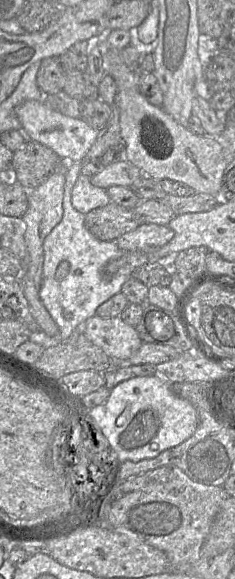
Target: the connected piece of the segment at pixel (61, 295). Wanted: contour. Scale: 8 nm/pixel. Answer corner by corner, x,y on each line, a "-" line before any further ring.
66,163
66,180
63,195
63,216
43,242
42,281
39,299
59,328
56,337
50,337
42,330
35,330
29,340
44,349
56,345
61,339
68,339
78,325
96,315
97,308
113,295
121,292
126,275
108,278
104,275
106,265
112,259
126,252
116,241
101,241
85,226
85,215
110,201
107,190
96,187
90,178
81,173
82,164

